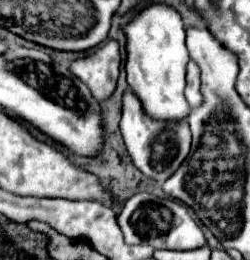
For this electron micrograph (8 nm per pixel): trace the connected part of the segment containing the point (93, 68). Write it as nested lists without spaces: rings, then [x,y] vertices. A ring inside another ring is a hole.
[[[108,41],[106,45],[102,45],[96,53],[76,59],[70,69],[72,73],[84,81],[92,95],[98,101],[106,101],[106,97],[110,97],[110,93],[114,93],[116,89],[116,81],[120,75],[120,47],[118,41]]]

